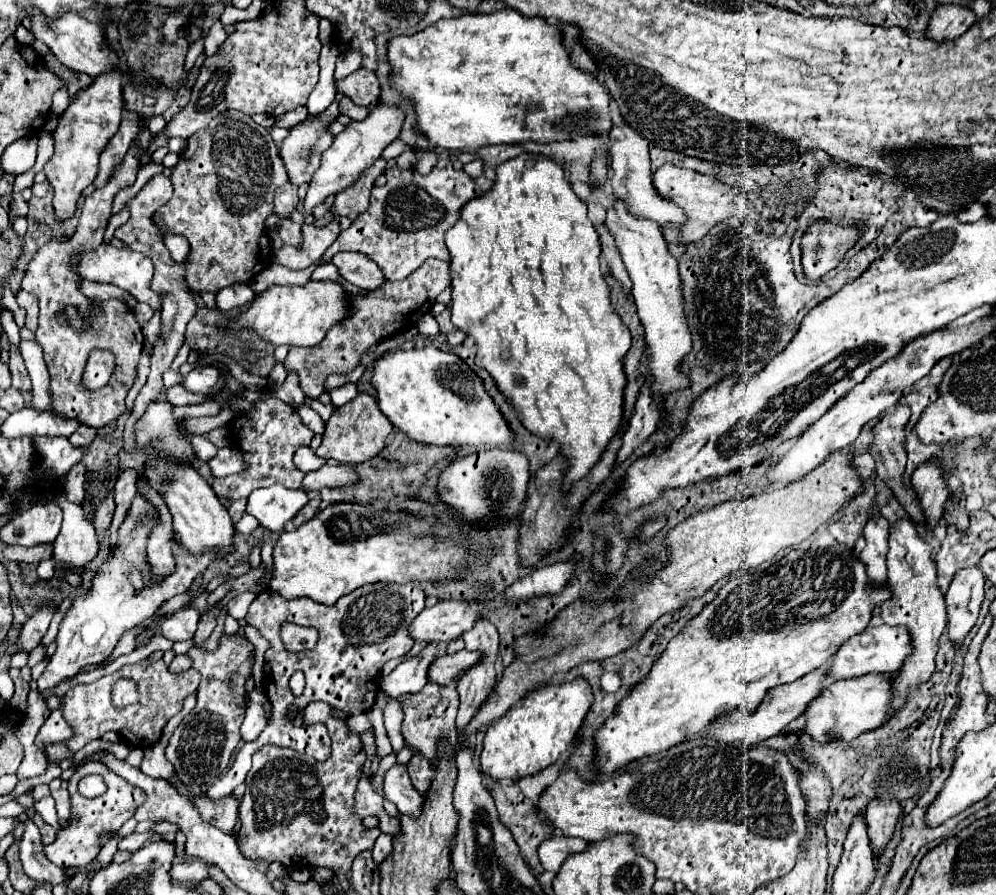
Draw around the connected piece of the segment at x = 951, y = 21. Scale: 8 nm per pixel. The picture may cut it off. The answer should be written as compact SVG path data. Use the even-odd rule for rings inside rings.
M939 5L929 19L925 37L937 43L961 37L975 23L975 13L961 5Z

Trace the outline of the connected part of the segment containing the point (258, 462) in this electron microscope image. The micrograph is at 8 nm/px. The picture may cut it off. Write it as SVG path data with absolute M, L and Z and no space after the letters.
M267 397L265 401L255 403L255 409L251 413L241 415L233 421L231 435L233 435L235 445L243 453L243 459L249 465L249 469L245 473L239 473L239 475L215 479L213 489L215 489L215 493L227 495L231 499L229 515L233 521L239 521L243 517L247 497L251 495L251 491L255 491L259 487L271 487L275 483L285 485L287 489L299 489L301 487L305 473L295 467L293 455L299 447L311 443L313 431L301 423L301 417L297 415L295 409L291 409L289 405L279 401L277 397Z

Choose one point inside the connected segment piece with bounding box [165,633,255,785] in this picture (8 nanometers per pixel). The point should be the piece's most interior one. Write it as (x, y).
(200, 749)

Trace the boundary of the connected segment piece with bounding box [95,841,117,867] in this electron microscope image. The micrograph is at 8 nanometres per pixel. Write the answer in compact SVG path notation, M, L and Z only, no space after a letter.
M109 841L109 843L101 849L101 853L97 855L97 859L95 859L95 861L99 861L99 863L101 863L101 867L109 865L109 863L111 863L111 859L113 859L113 855L115 855L115 851L117 851L117 841Z

